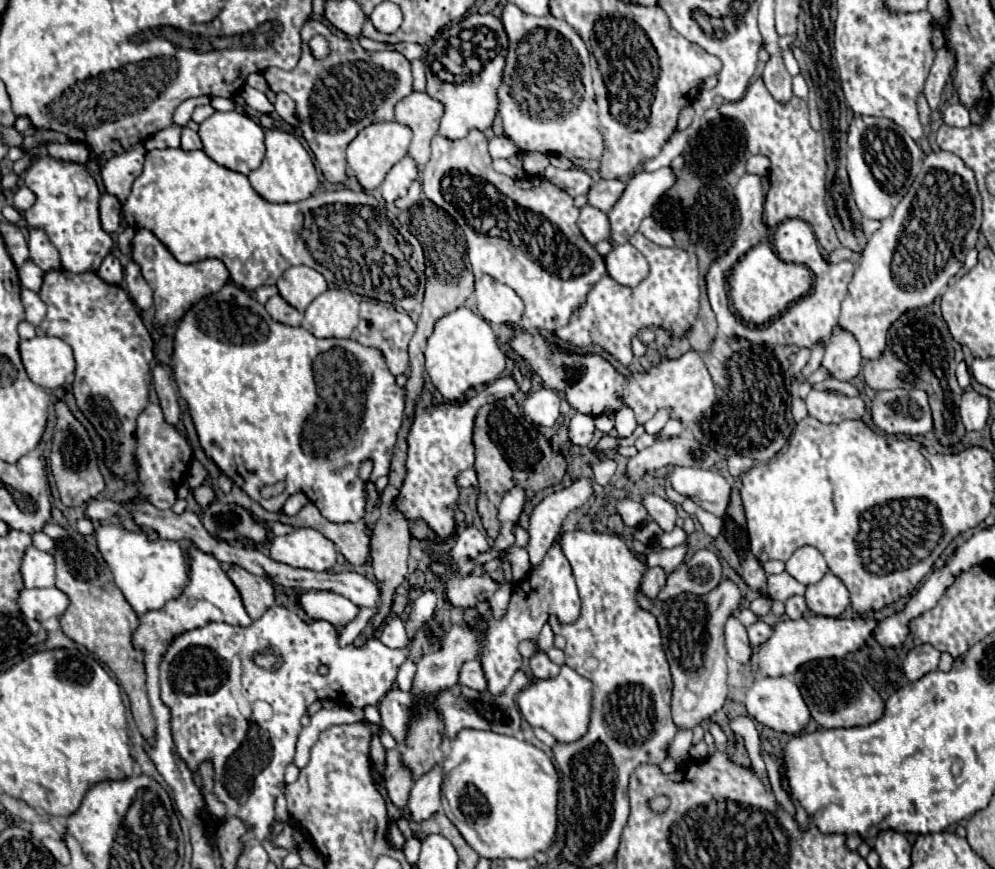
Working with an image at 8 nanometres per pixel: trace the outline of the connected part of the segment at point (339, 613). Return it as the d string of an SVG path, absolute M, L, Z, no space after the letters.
M331 591L303 592L297 596L297 604L305 610L307 618L327 620L329 624L333 624L337 634L359 614L359 606Z

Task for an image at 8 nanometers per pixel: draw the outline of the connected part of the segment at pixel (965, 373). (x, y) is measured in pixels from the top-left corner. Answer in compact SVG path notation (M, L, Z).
M961 362L958 364L956 371L955 371L957 380L959 382L959 385L966 389L970 386L971 383L971 375L969 373L968 367L965 362Z

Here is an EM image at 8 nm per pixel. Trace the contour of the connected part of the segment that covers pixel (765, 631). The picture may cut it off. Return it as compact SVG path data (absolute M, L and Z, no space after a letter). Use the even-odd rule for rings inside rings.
M755 622L753 626L749 626L749 638L751 638L751 644L757 648L757 646L761 646L761 644L765 644L769 638L771 638L771 634L773 634L773 628L771 626L767 626L765 622Z

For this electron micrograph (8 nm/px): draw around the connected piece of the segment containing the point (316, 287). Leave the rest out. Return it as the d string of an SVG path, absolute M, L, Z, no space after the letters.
M291 266L277 280L277 290L285 302L289 302L299 312L305 312L305 308L327 290L327 282L317 270L309 266Z

